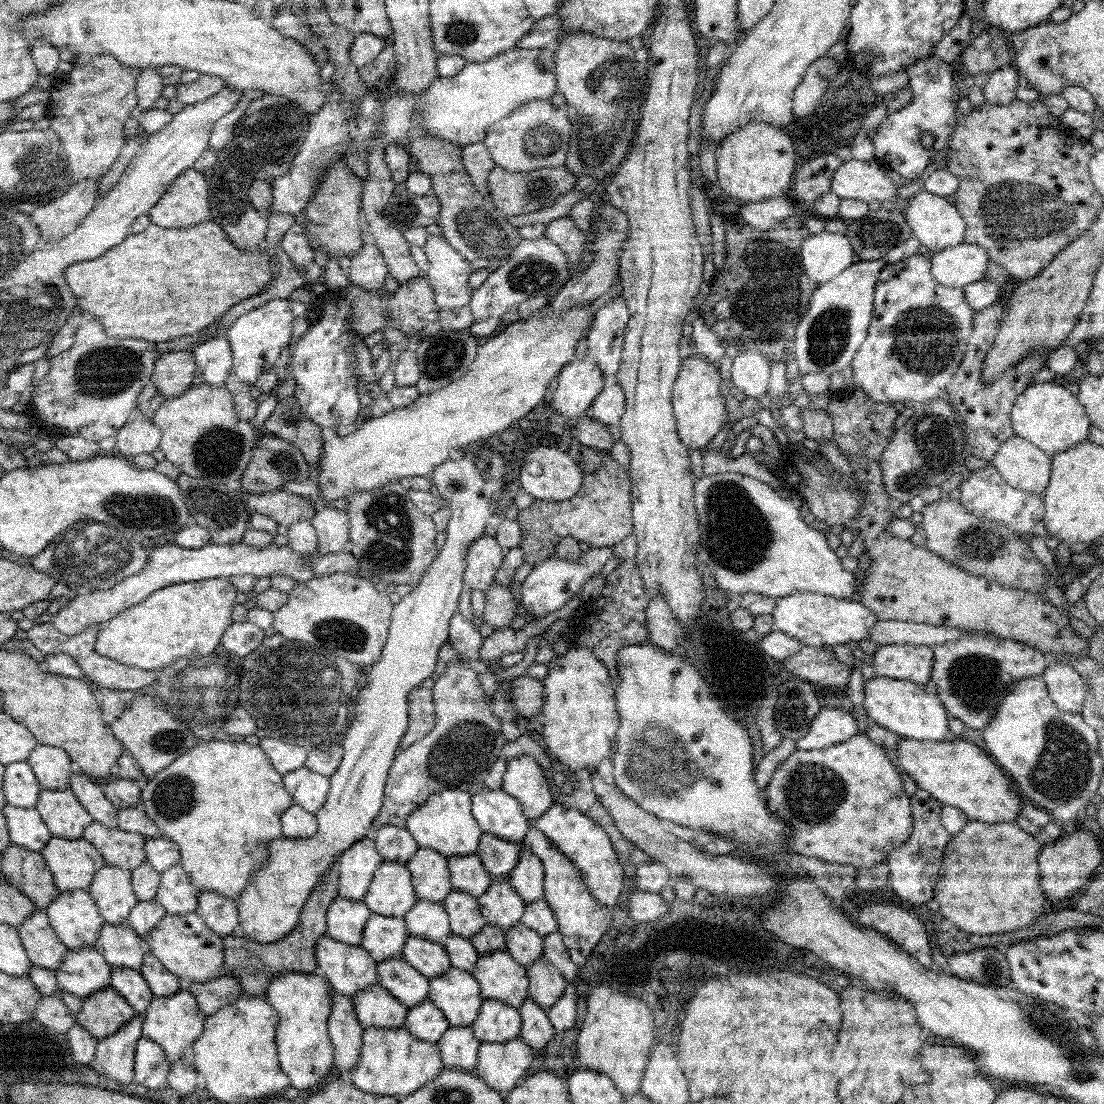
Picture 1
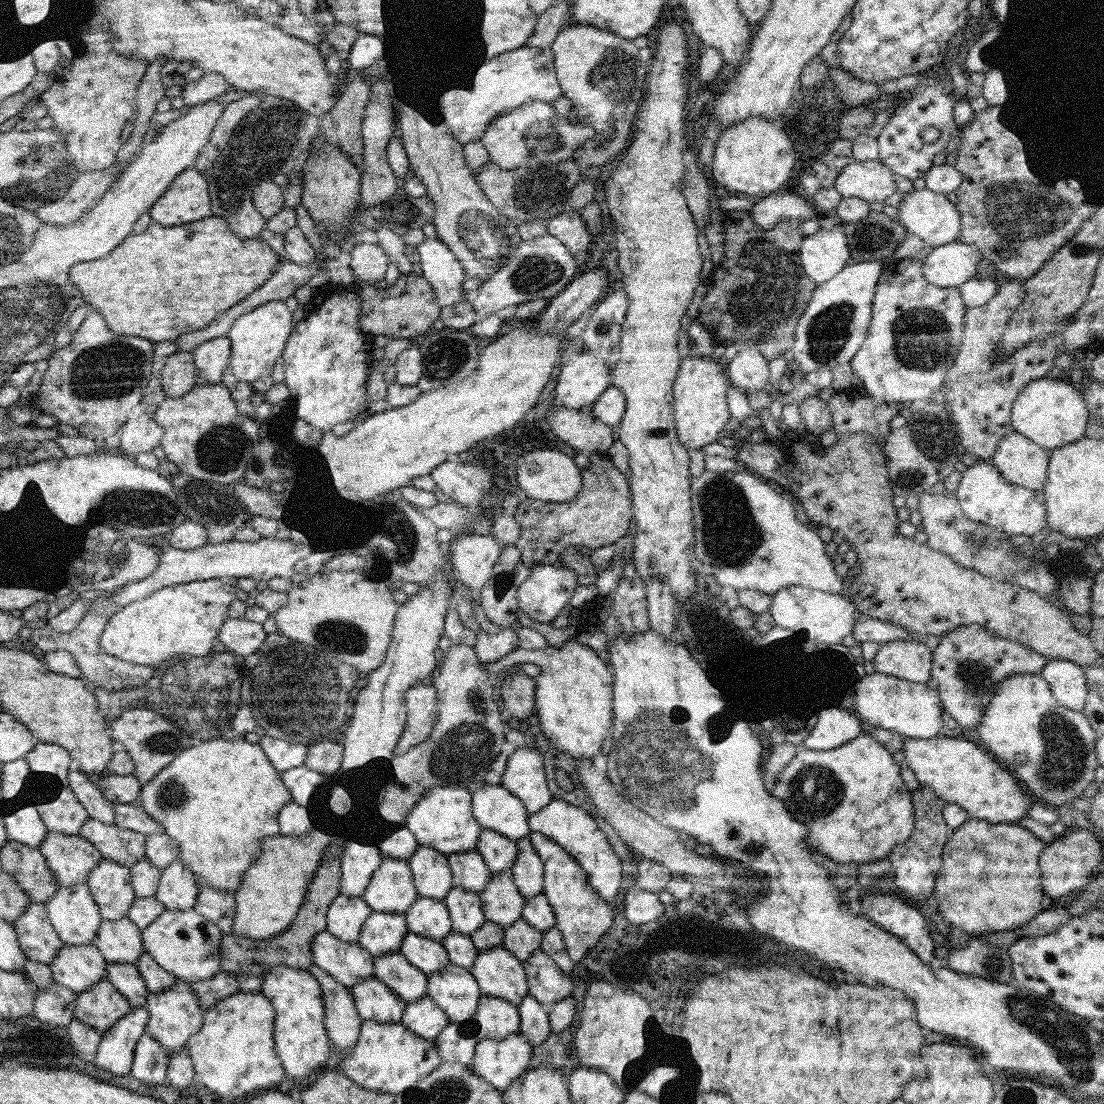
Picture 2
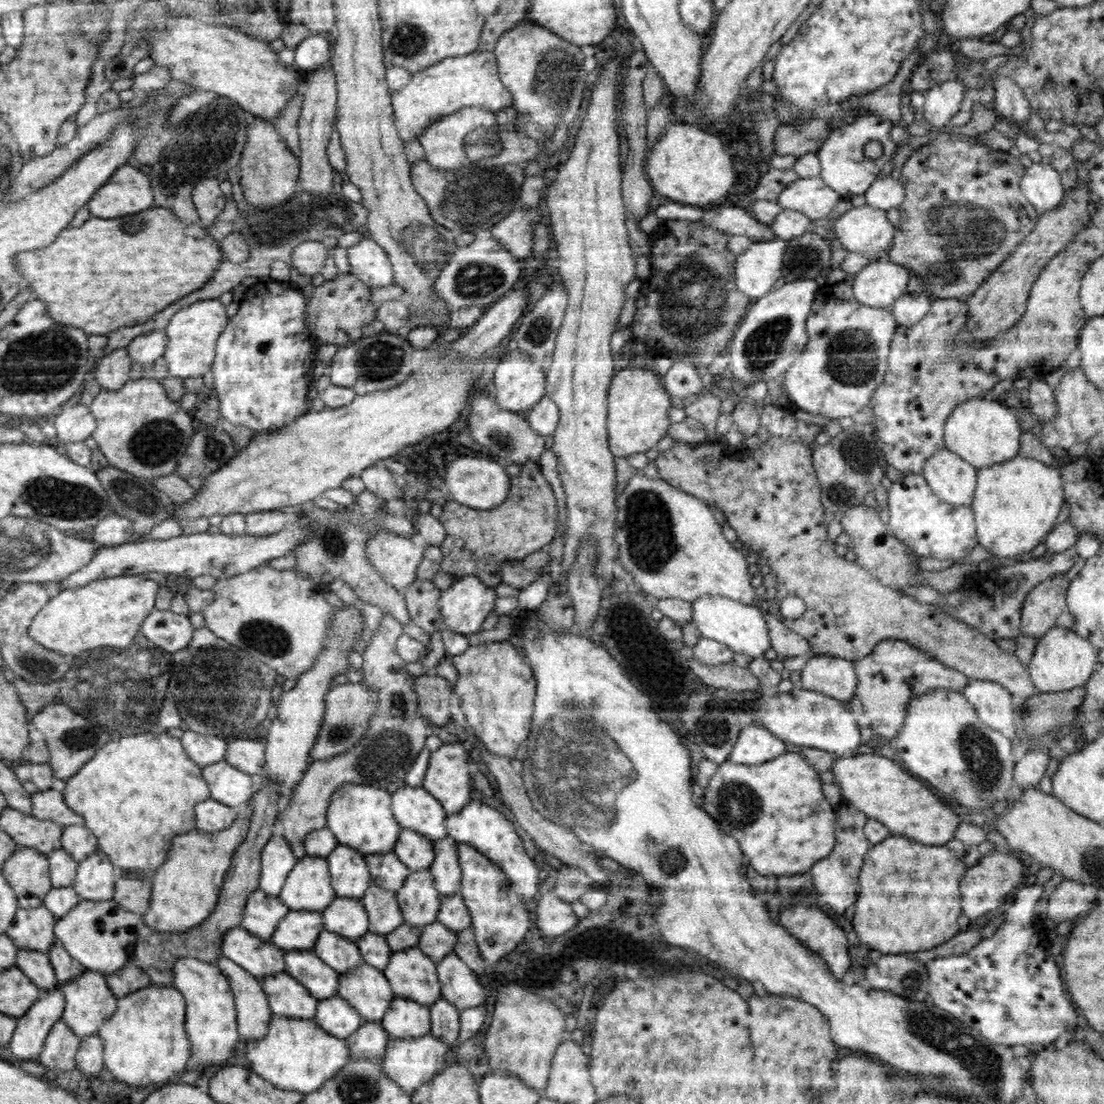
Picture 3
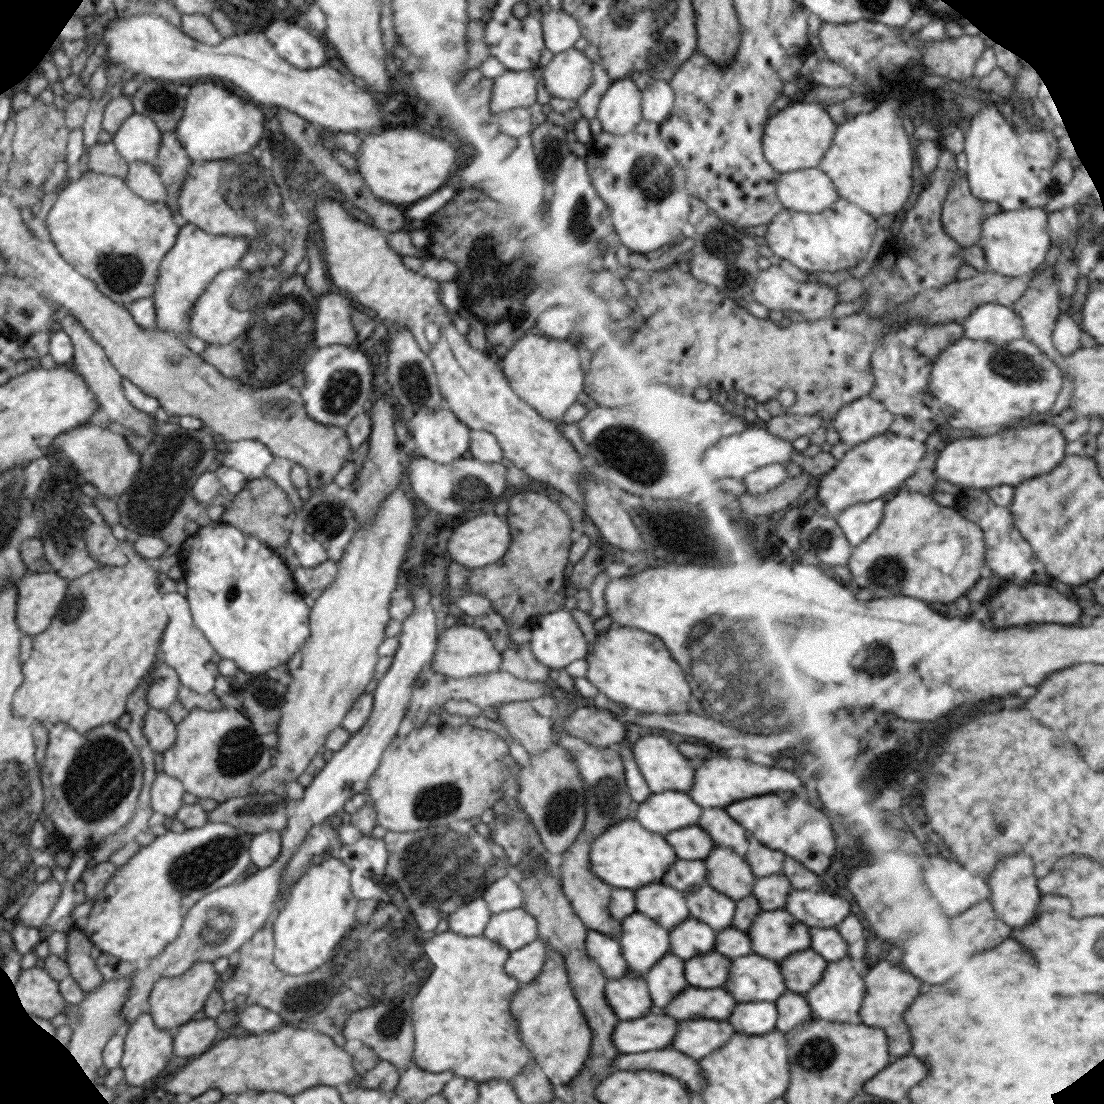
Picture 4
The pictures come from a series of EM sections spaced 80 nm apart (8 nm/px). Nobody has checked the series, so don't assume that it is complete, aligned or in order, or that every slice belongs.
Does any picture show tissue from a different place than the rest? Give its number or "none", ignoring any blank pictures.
none

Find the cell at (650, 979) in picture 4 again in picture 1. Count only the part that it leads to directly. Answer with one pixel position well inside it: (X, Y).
(385, 938)

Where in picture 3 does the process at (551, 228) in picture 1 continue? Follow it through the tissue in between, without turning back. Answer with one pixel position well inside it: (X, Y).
(516, 231)

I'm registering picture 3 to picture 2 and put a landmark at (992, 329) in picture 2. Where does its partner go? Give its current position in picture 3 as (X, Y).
(927, 350)

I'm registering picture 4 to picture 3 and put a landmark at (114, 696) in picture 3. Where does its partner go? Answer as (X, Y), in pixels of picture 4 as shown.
(387, 964)

